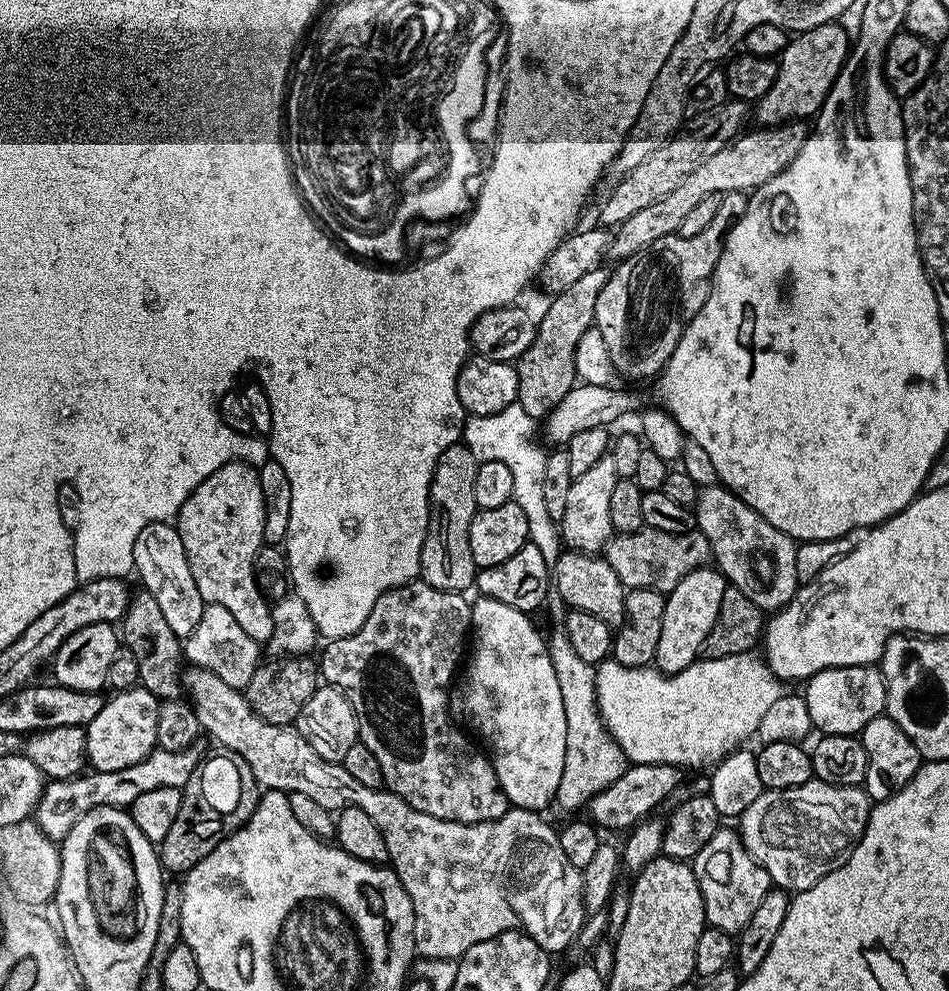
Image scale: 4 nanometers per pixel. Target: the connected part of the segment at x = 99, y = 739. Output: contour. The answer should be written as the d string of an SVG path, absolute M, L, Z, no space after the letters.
M133 686L109 695L104 701L102 710L86 726L84 750L86 760L97 772L126 770L151 754L157 747L158 710L160 700L150 690Z

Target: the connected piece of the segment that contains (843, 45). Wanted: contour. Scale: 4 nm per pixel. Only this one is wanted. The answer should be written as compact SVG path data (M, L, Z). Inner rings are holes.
M838 22L816 24L815 27L789 39L788 45L778 56L780 69L774 86L754 104L754 116L761 125L783 124L797 118L812 118L824 105L824 99L834 86L850 51L848 32Z

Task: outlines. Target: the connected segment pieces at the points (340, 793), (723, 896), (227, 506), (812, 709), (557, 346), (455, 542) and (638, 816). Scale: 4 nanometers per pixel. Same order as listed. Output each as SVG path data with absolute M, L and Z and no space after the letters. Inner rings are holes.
M185 667L182 672L182 688L198 714L201 729L207 735L209 732L221 744L221 749L227 750L236 760L246 762L261 789L285 794L306 794L321 806L333 810L366 810L366 814L374 818L378 830L382 830L382 838L386 838L390 867L402 882L406 894L410 894L416 915L414 942L417 953L423 959L456 960L466 950L470 950L470 946L478 946L478 942L486 942L503 932L517 930L532 936L534 942L538 942L538 946L542 946L550 954L557 954L567 944L571 945L575 941L586 919L584 873L566 862L559 831L555 827L552 829L540 812L509 807L502 818L477 824L450 822L422 814L409 806L402 797L389 792L387 787L362 786L362 782L357 782L344 769L343 763L331 764L321 758L318 750L314 750L314 746L310 746L310 742L306 742L306 738L302 738L302 734L293 725L271 724L258 718L258 714L254 714L254 710L248 705L247 695L239 688L226 686L226 682L218 678L218 674L205 668Z
M722 826L702 846L696 859L691 861L694 874L698 878L698 886L702 890L704 903L704 919L709 925L723 932L739 934L750 922L750 917L758 906L762 906L762 898L766 898L769 888L773 887L770 874L746 850L740 841L739 831Z
M232 460L228 464L222 465L220 469L214 470L214 474L210 474L210 478L206 478L206 482L202 482L202 486L195 488L190 494L190 498L186 498L186 502L182 502L182 510L176 515L174 527L182 538L182 546L186 550L186 558L190 562L190 574L194 574L194 582L198 586L198 594L202 594L204 603L226 606L226 610L230 610L230 615L238 622L238 626L242 626L242 630L246 630L246 634L250 634L250 638L254 638L257 642L267 642L274 630L272 609L269 601L265 600L264 595L258 590L258 586L254 582L254 574L252 573L254 558L264 544L264 499L262 498L259 471L242 460Z
M871 664L827 668L811 676L803 688L802 695L813 729L825 736L856 736L866 722L885 711L888 703L884 673Z
M607 267L595 268L590 270L590 274L578 278L578 282L574 282L574 286L555 293L549 299L552 301L549 302L544 317L539 317L533 344L515 361L516 373L518 374L516 403L520 404L522 410L526 410L526 414L530 414L538 422L547 418L558 406L558 402L562 402L562 398L566 398L566 394L570 394L570 390L576 387L578 383L576 367L574 366L574 350L578 346L578 338L582 338L582 334L586 334L586 330L595 325L598 294L602 294L602 286L606 286L608 274L609 269Z
M457 442L438 458L428 495L428 533L422 546L420 576L443 592L467 593L478 571L470 554L470 522L476 517L474 474L478 457L462 442ZM469 588L469 589L468 589Z
M632 764L606 790L589 800L586 805L591 823L604 828L624 828L631 830L641 820L651 817L652 812L680 784L681 769L675 764ZM604 827L604 828L603 828Z

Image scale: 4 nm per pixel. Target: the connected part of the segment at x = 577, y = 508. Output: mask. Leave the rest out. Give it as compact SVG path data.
M604 455L586 470L586 474L575 477L571 481L568 493L564 496L564 513L559 513L558 527L563 540L573 552L603 553L608 547L608 541L614 535L610 522L610 497L618 479L618 469L614 467L614 458Z

